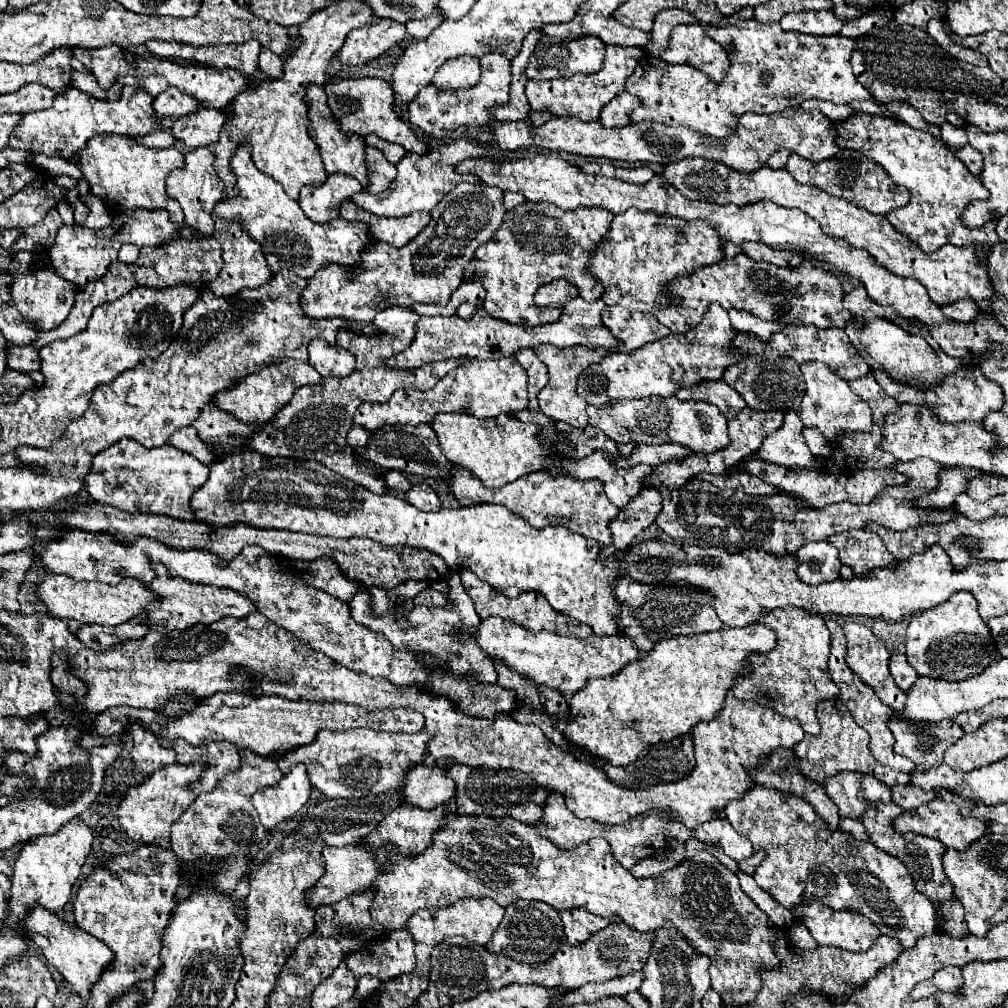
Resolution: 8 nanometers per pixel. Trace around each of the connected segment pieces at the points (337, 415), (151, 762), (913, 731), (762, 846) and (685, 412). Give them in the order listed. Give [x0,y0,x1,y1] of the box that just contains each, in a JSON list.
[[245,306,447,494],[127,723,175,774],[889,716,963,770],[725,786,935,948],[587,398,729,452]]

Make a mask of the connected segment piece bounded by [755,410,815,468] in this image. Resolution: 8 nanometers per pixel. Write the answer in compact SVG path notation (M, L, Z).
M795 410L785 414L783 426L763 440L755 456L787 468L813 468L815 456L803 440L803 422Z

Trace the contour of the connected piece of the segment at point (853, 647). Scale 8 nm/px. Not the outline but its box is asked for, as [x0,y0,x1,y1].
[841,622,905,710]

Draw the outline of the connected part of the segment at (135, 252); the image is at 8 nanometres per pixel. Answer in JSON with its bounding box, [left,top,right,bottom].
[118,244,139,264]

